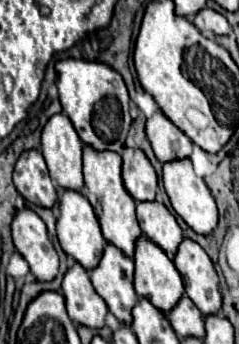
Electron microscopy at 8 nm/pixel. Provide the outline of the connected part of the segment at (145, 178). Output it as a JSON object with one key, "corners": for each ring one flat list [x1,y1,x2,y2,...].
{"corners":[[123,148,123,184,135,200,153,200,157,174,143,150]]}

